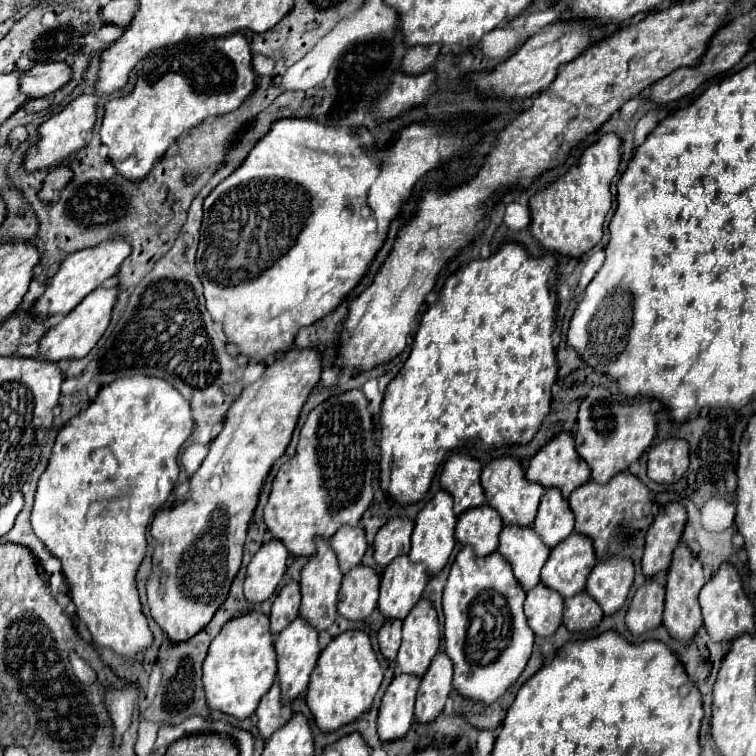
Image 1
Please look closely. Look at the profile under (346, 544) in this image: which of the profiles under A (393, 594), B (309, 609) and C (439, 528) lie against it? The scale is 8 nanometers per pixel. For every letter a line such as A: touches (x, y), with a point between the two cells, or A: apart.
A: apart
B: touches (335, 557)
C: apart

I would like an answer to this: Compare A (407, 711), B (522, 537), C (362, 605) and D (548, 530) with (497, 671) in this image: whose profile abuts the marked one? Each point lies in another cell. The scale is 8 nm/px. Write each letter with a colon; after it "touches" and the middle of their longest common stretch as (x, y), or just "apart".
A: apart
B: touches (512, 571)
C: apart
D: apart

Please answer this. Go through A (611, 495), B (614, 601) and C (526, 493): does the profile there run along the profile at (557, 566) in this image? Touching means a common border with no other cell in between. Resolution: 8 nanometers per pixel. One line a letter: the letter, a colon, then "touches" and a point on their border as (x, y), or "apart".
A: touches (591, 543)
B: touches (588, 575)
C: apart

